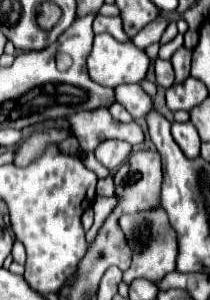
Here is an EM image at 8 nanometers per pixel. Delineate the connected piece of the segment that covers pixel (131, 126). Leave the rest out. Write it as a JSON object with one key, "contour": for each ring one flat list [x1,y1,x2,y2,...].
{"contour":[[104,107,74,113,68,121,84,153,94,151,106,139,122,139,130,145,140,145,144,141,144,131,138,123,120,123]]}

